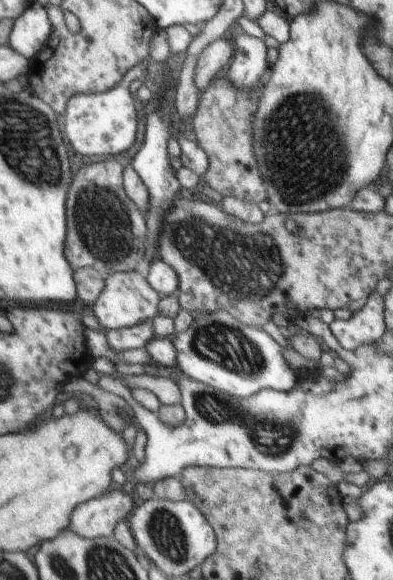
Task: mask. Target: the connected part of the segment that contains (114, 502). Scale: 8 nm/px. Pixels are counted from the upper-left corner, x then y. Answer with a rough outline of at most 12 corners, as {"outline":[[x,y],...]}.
{"outline":[[118,487],[81,503],[70,520],[84,539],[110,537],[138,501]]}

